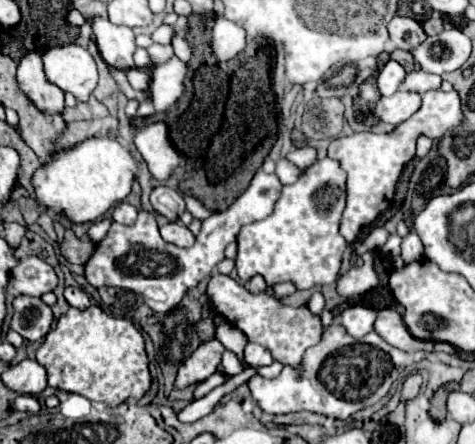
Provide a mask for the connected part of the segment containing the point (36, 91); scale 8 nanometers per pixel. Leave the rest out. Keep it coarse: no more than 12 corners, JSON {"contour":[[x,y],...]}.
{"contour":[[38,52],[22,58],[18,86],[42,114],[64,114]]}

